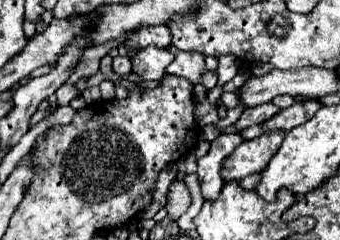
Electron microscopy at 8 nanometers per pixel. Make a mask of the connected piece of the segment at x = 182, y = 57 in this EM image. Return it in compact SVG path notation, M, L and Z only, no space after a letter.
M169 45L167 51L175 57L173 63L167 67L169 75L177 75L177 77L185 77L191 83L203 83L207 89L213 89L217 83L217 73L211 73L205 69L205 55L203 53L187 53L187 51L179 51L175 45Z

